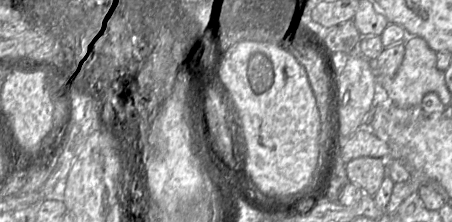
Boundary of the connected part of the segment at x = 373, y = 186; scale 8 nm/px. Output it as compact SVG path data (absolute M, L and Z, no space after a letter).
M359 157L346 164L349 181L374 197L387 175L387 161L374 157Z

